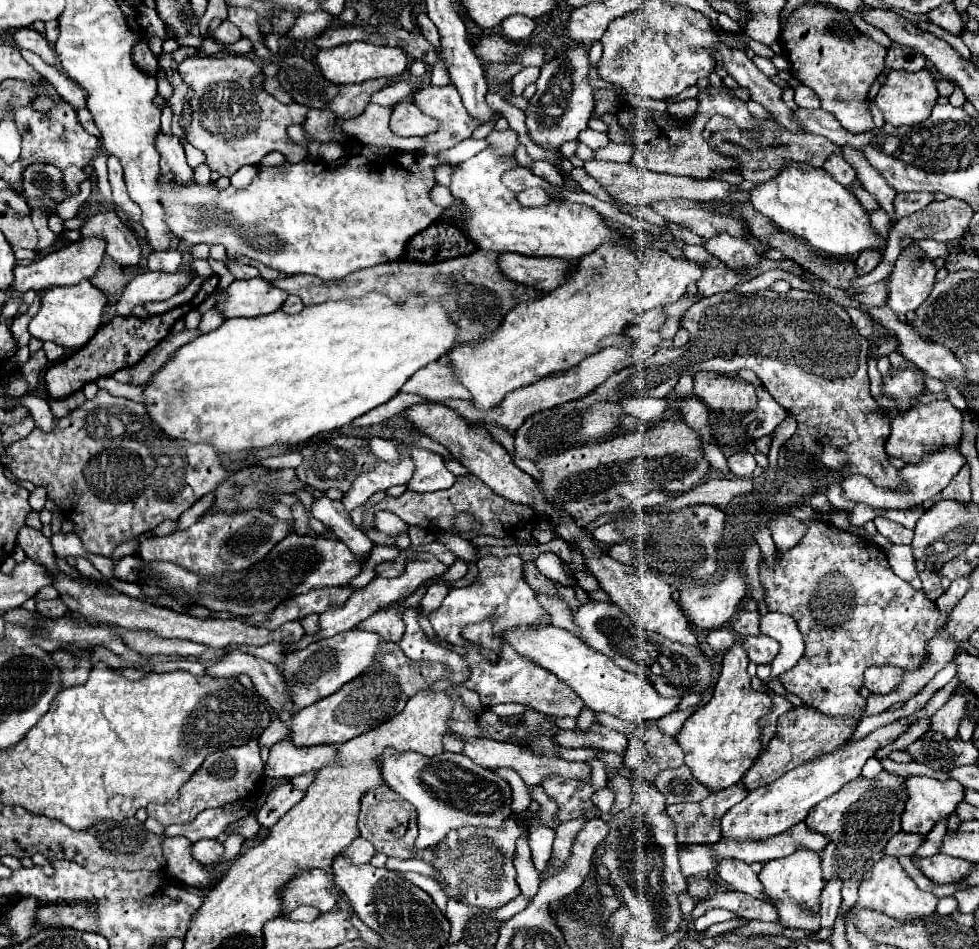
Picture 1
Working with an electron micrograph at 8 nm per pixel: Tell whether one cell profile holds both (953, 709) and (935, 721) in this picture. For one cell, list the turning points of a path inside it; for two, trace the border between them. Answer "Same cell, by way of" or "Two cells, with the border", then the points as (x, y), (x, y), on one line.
Same cell, by way of (943, 714)

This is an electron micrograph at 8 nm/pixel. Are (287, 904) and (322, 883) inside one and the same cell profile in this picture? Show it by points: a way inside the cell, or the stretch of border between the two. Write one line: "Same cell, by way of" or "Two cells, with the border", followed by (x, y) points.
Same cell, by way of (318, 883)

